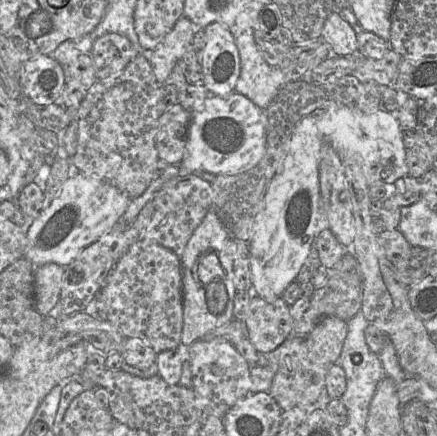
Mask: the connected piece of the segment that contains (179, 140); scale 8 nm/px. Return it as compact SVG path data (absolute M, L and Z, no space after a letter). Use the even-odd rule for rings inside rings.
M179 103L161 115L156 132L159 159L179 165L185 157L192 112Z

